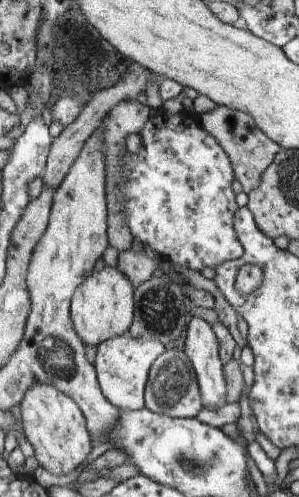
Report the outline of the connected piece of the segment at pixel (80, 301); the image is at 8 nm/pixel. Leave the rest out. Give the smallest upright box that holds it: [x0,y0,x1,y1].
[72,266,134,347]

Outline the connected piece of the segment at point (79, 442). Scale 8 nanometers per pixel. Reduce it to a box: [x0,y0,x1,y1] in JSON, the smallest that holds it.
[20,384,90,476]

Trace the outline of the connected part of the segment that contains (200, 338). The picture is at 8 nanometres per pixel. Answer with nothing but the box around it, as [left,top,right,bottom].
[186,316,226,409]

